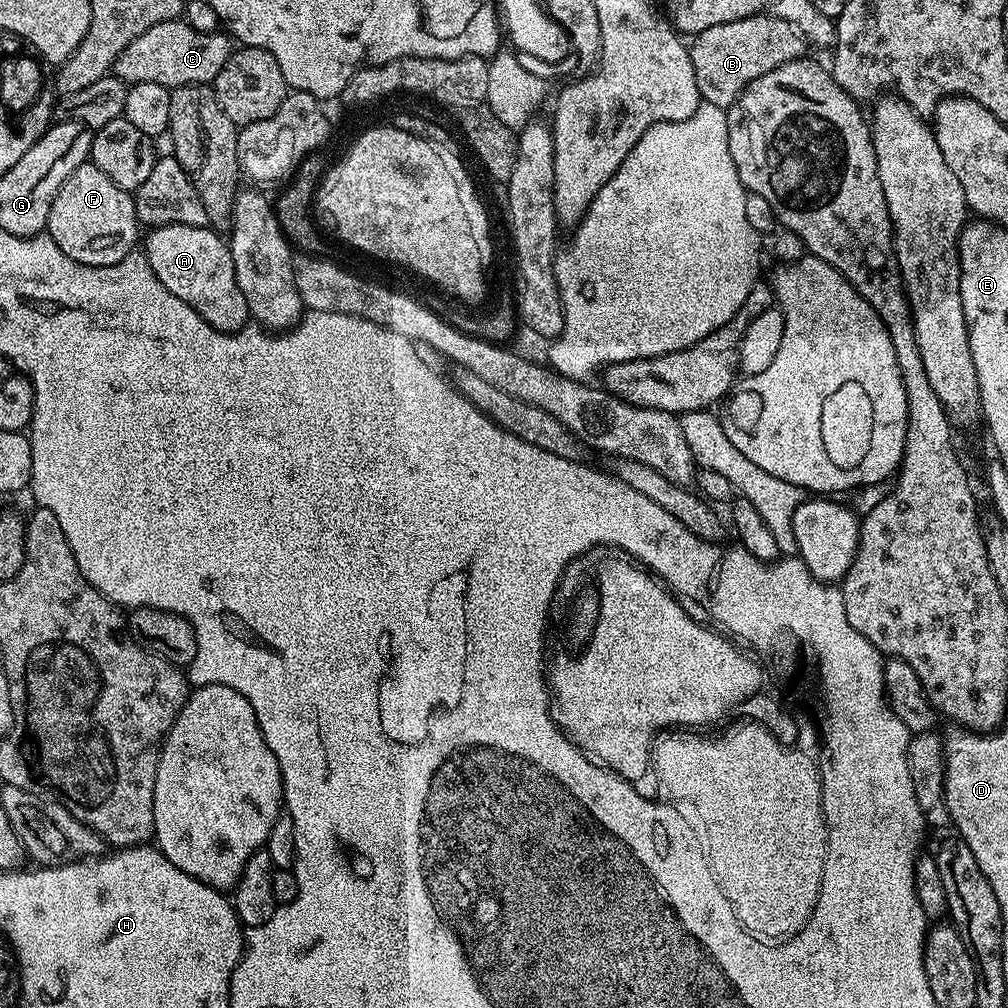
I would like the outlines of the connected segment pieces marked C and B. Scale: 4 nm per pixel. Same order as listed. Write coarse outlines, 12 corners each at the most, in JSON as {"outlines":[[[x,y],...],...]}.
{"outlines":[[[158,22],[118,54],[129,86],[211,85],[233,51],[223,31]],[[771,14],[690,40],[701,101],[725,110],[762,74],[805,55]]]}

